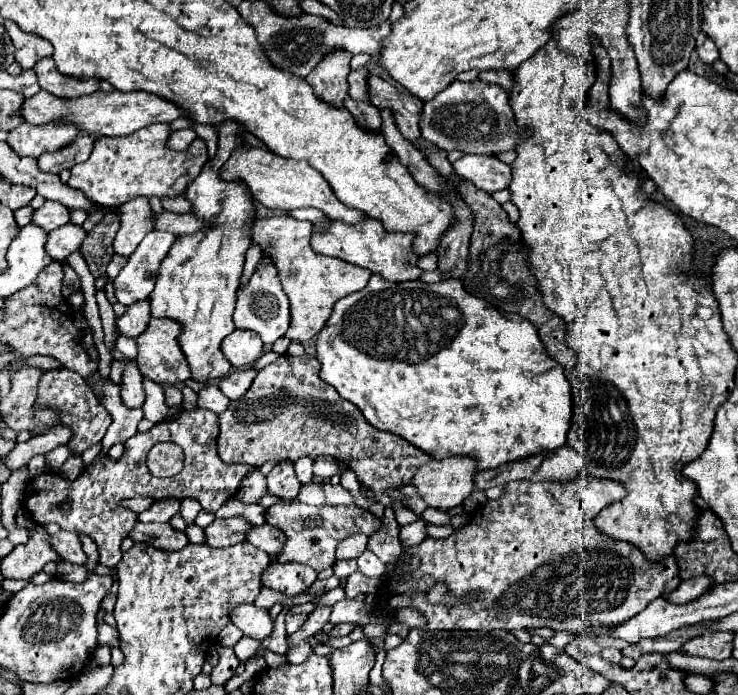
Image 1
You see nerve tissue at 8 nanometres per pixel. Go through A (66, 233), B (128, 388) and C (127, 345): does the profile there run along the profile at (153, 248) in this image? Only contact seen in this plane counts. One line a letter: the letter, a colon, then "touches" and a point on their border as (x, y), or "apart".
A: apart
B: apart
C: apart

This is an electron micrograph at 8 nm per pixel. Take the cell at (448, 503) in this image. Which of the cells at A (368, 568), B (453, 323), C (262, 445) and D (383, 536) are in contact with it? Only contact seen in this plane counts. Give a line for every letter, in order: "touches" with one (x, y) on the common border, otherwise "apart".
A: apart
B: touches (459, 455)
C: touches (419, 468)
D: apart

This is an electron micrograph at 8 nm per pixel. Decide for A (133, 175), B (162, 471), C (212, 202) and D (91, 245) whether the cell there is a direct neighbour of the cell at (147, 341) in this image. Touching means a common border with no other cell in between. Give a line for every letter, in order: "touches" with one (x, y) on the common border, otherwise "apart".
A: apart
B: apart
C: touches (178, 339)
D: apart

